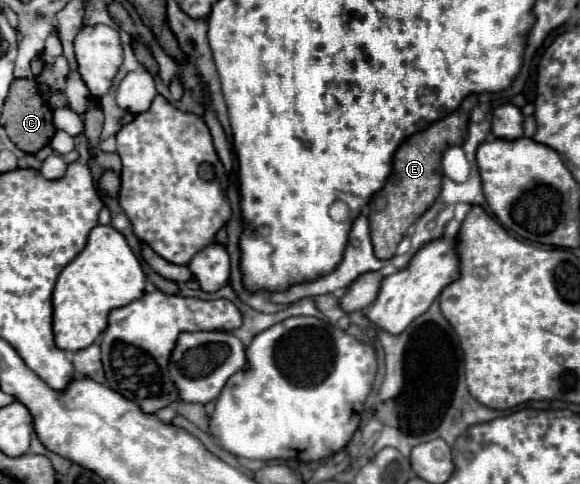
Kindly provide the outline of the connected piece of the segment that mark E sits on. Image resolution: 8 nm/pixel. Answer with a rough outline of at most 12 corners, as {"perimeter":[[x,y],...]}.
{"perimeter":[[470,109],[406,139],[370,215],[374,255],[390,259],[434,203],[442,153],[462,145]]}

